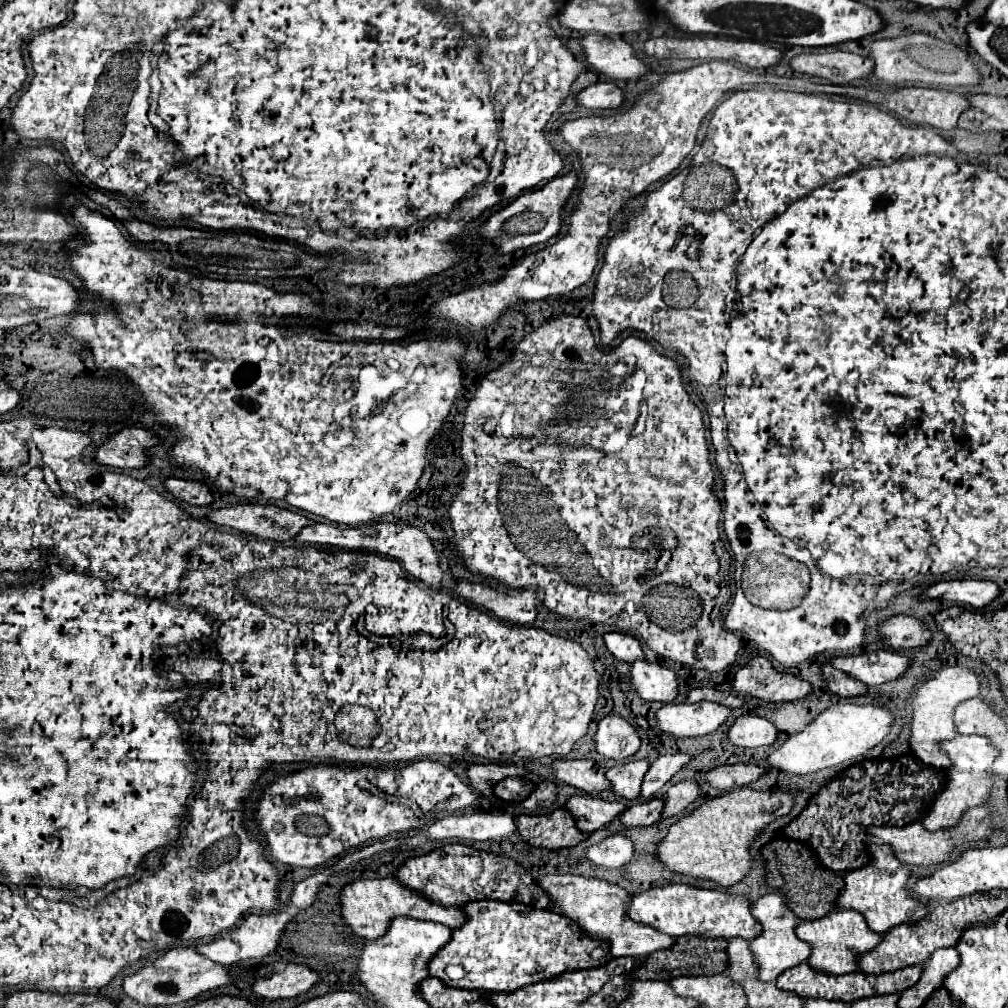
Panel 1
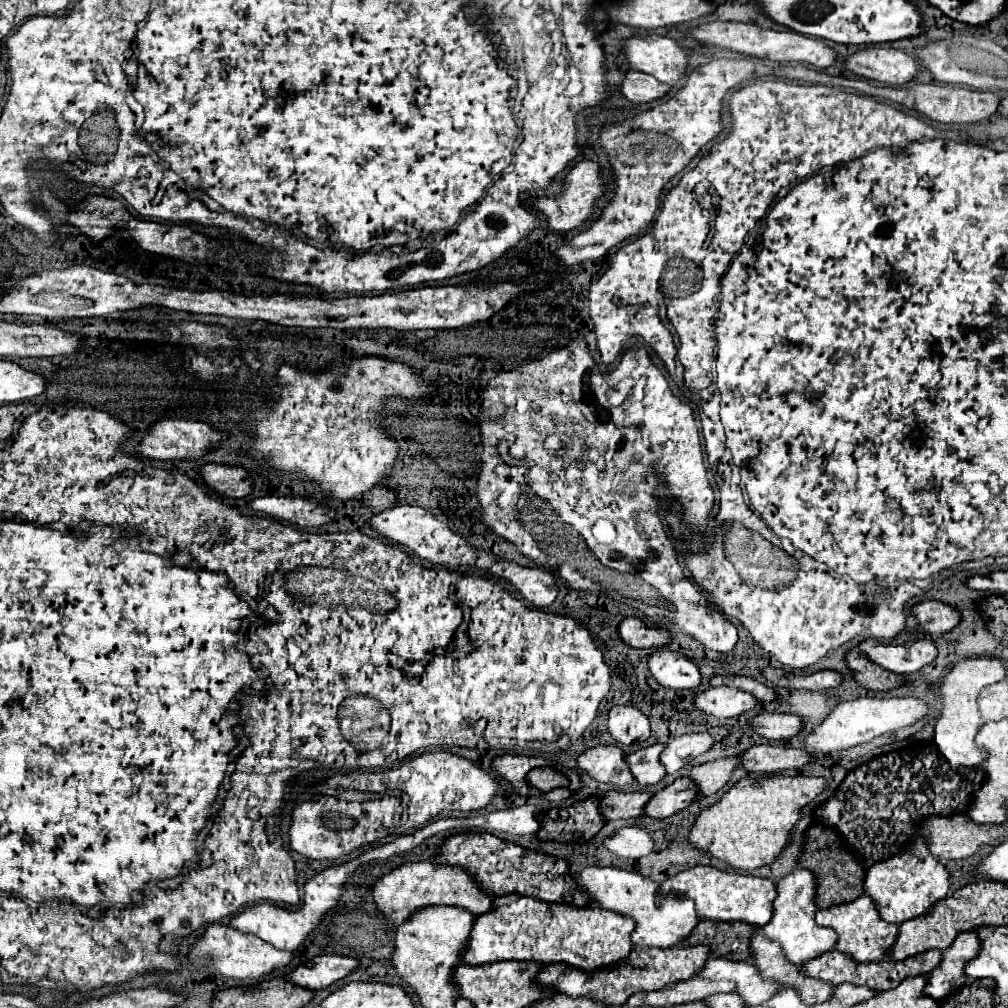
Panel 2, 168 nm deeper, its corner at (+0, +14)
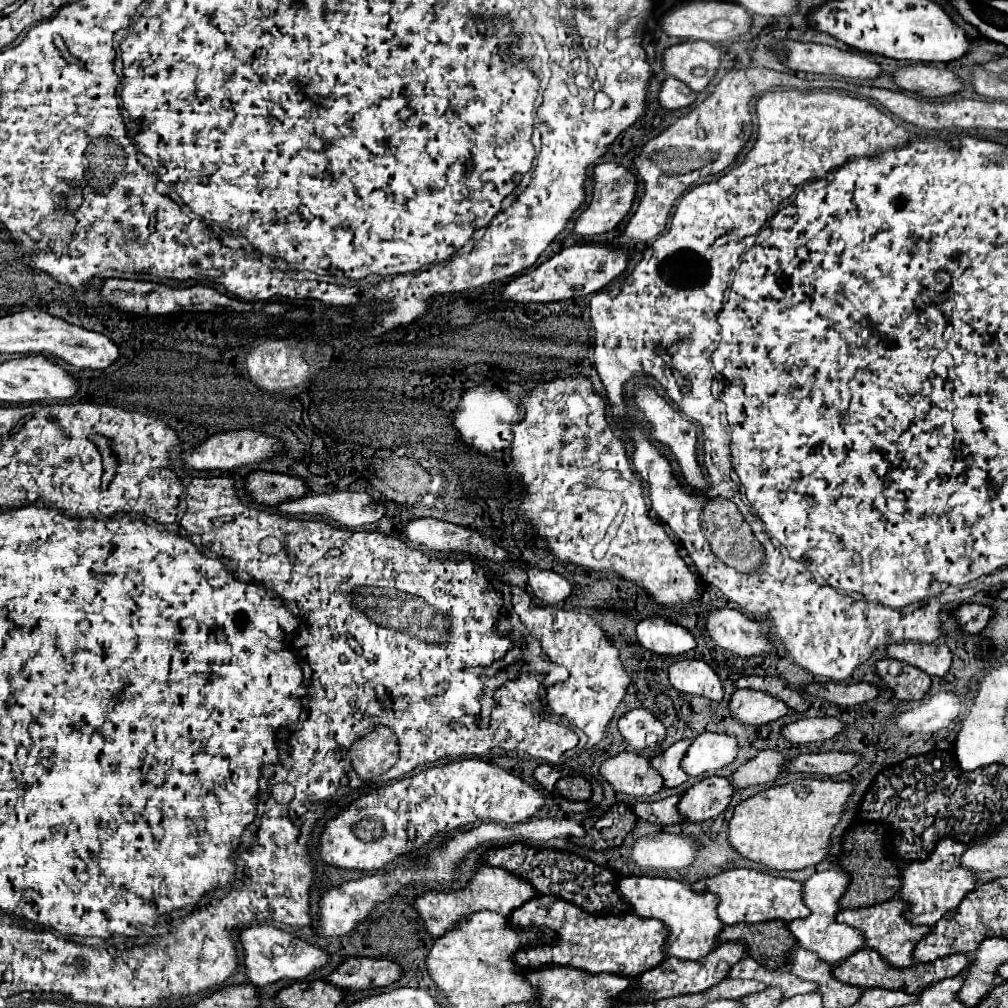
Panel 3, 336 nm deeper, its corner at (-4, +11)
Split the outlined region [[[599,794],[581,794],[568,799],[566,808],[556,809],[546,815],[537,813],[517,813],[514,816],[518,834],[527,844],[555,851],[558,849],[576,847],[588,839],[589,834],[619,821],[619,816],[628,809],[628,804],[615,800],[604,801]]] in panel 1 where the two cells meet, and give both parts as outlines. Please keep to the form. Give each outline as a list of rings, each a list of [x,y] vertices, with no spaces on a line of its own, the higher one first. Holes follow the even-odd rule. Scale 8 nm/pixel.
[[[581,794],[568,799],[566,808],[575,818],[579,831],[593,833],[619,821],[619,816],[628,809],[628,804],[615,800],[604,801],[599,794]]]
[[[567,808],[556,809],[546,815],[519,812],[514,820],[518,834],[532,847],[555,851],[576,847],[589,837],[588,833],[579,831]]]

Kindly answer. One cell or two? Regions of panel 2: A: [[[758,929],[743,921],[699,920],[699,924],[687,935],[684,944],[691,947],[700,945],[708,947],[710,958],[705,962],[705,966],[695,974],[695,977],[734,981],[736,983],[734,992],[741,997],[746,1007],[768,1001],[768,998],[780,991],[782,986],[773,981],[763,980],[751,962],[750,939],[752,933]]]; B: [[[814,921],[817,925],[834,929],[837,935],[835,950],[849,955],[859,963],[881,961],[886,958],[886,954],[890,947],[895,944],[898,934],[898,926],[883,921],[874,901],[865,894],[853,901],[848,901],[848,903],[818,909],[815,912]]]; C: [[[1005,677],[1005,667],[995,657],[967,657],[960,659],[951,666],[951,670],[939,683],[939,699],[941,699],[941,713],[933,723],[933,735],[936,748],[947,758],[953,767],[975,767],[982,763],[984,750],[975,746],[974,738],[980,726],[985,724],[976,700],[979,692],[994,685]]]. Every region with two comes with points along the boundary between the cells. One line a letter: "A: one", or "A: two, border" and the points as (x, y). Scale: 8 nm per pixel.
A: two, border (710, 957), (725, 956), (731, 960), (748, 959), (750, 961)
B: one
C: one

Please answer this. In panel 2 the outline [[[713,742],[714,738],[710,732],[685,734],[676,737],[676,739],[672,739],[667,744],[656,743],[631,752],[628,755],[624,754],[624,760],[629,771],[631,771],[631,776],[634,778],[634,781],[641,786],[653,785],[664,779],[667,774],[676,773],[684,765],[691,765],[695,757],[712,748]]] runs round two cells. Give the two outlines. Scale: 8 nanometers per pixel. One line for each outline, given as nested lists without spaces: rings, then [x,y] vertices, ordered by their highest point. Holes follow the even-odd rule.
[[[710,732],[685,734],[672,739],[660,754],[665,772],[674,774],[684,765],[691,765],[695,757],[712,748],[713,742]]]
[[[656,743],[628,755],[624,754],[625,764],[639,785],[653,785],[666,777],[667,772],[660,760],[660,754],[665,747],[666,744]]]

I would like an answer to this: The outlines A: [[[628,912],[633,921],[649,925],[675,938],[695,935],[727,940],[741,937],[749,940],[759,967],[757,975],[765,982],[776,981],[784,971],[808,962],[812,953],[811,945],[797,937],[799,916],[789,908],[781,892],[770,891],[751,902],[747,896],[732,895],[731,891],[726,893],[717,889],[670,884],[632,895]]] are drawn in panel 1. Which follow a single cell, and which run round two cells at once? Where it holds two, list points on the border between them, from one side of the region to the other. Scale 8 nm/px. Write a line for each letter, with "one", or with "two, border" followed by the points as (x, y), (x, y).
A: two, border (752, 902), (750, 912), (758, 920), (762, 930), (750, 942)

